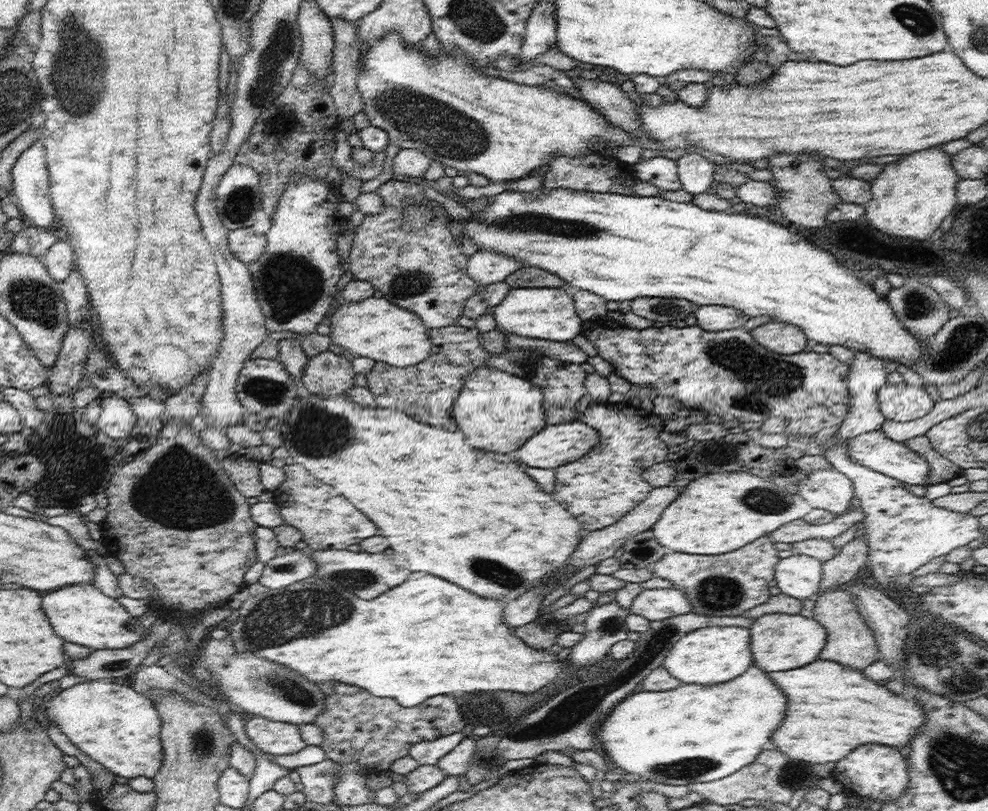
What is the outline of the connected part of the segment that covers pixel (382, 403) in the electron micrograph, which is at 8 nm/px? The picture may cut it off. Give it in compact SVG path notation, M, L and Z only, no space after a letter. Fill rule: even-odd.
M457 323L431 328L429 337L432 348L424 361L407 367L376 361L374 368L365 373L367 388L374 396L375 406L407 413L412 419L430 426L440 426L452 432L458 430L450 412L452 404L458 398L467 374L476 367L486 365L490 358L489 352L481 345L480 335L477 327L464 328Z

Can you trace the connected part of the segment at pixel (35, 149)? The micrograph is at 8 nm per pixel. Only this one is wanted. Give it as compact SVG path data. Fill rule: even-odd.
M36 139L14 163L12 169L13 190L18 197L20 214L31 225L46 228L54 224L55 214L50 196L49 170L46 160L46 149L43 142Z

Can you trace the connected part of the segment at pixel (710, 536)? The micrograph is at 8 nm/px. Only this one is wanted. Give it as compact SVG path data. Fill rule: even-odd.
M734 472L734 474L706 474L696 478L686 486L680 496L662 512L651 530L662 546L668 546L676 552L686 554L724 554L736 548L750 544L760 536L770 535L788 522L796 521L808 514L813 506L798 493L791 494L780 482L768 482L768 478L760 478L750 472Z

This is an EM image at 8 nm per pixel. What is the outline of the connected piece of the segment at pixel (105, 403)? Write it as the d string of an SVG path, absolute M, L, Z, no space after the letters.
M107 394L102 397L99 426L109 438L124 438L134 429L136 416L131 405L122 397Z

